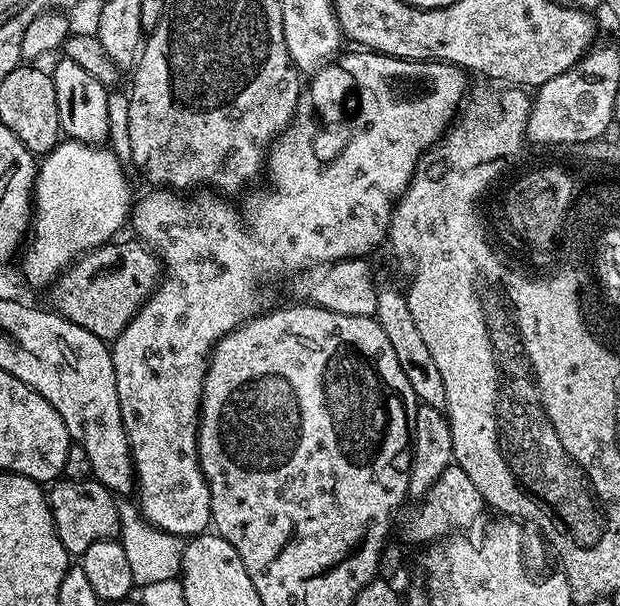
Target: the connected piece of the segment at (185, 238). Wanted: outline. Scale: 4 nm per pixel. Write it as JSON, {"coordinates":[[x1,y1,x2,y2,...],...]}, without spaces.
{"coordinates":[[358,52,362,54,343,53,337,61,331,60,319,70,313,71,310,87,305,87,299,97,294,117,289,126,270,143,264,163,264,174,270,177,270,190,251,189,242,202,242,214,229,206,225,197,214,192,198,192,182,206,183,195,169,188,154,188,142,199,135,201,132,206,132,226,137,241,147,245,158,255,160,263,160,281,153,294,136,312,136,316,120,332,118,338,113,339,112,353,114,356,114,371,116,372,116,392,120,396,120,416,124,420,124,429,128,436,130,455,134,461,134,477,136,479,136,502,143,516,156,528,164,532,178,534,179,537,189,540,197,535,207,533,211,529,210,521,210,493,206,477,198,463,198,420,202,405,202,385,206,375,206,366,212,357,212,351,217,342,228,332,252,318,263,313,262,285,269,278,278,278,285,270,301,272,309,270,315,264,324,262,343,262,346,258,360,258,369,255,373,246,387,241,390,228,390,218,394,215,394,208,402,193,406,191,411,178,419,169,422,155,449,131,464,99,467,97,467,71,451,62,435,62,433,60,415,60,413,58,393,58,387,54,373,52]]}

